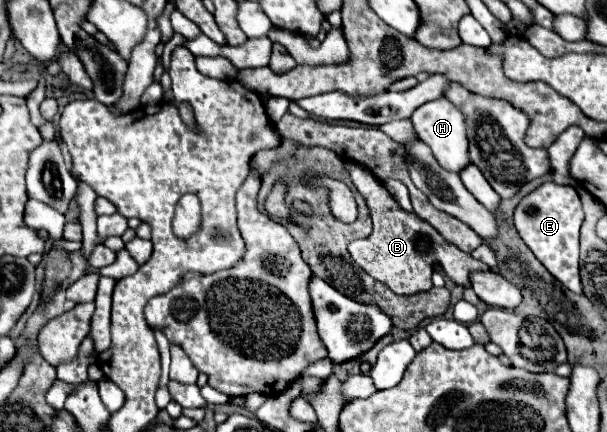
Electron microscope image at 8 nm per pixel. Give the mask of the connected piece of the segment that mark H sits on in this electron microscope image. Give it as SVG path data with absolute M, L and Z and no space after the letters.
M444 98L432 100L432 102L426 102L424 106L416 108L416 112L412 114L412 124L414 124L418 138L432 148L432 152L434 152L438 164L442 164L442 168L446 168L450 172L460 172L466 164L470 164L464 116L460 116L460 110L456 110L452 104L448 104L448 100L444 100Z

